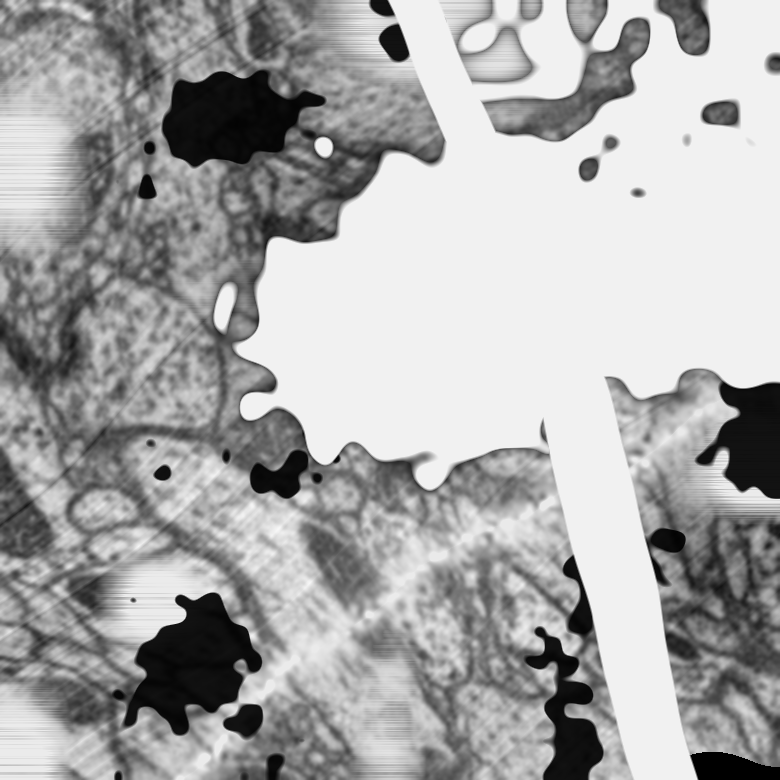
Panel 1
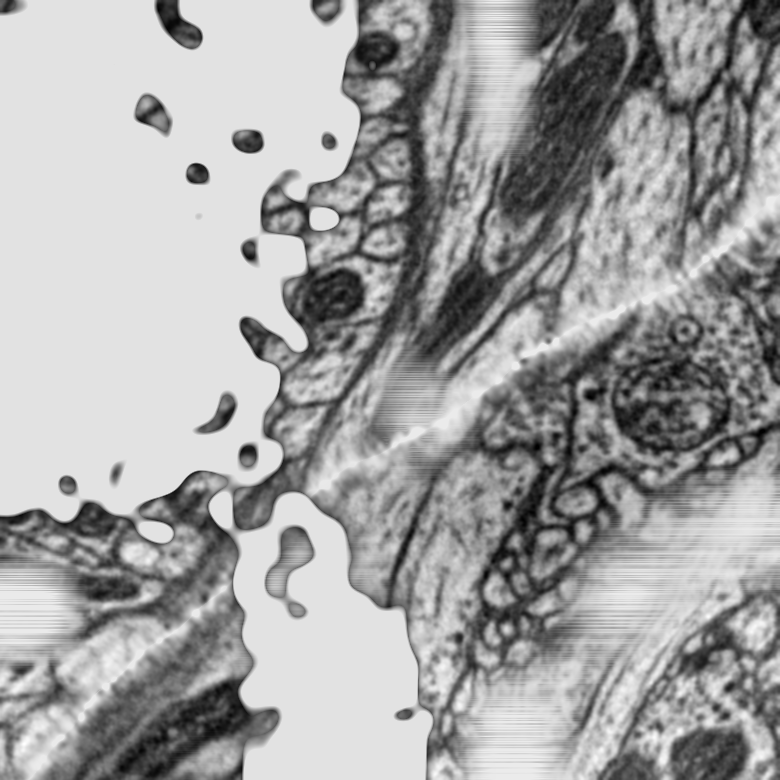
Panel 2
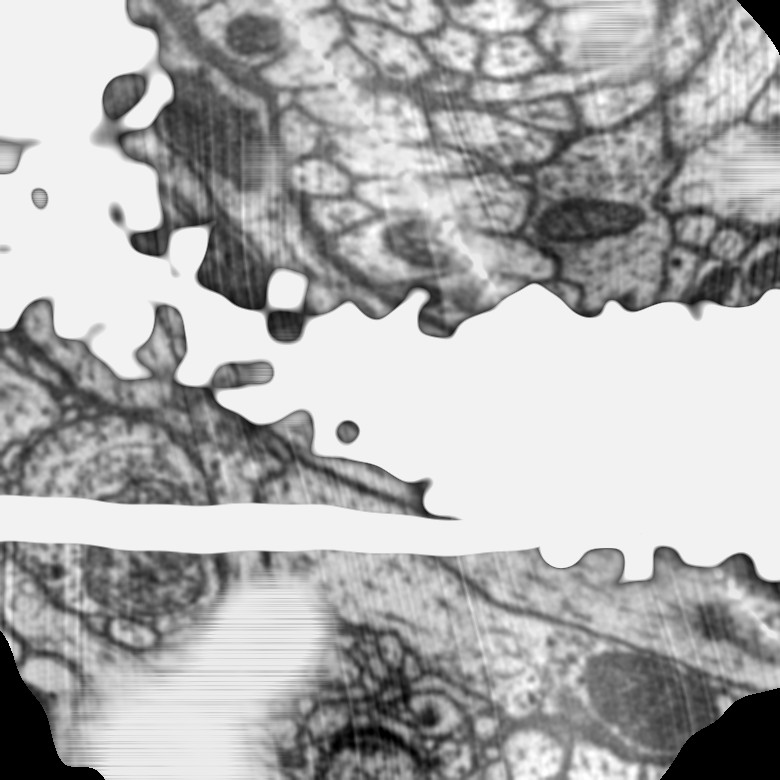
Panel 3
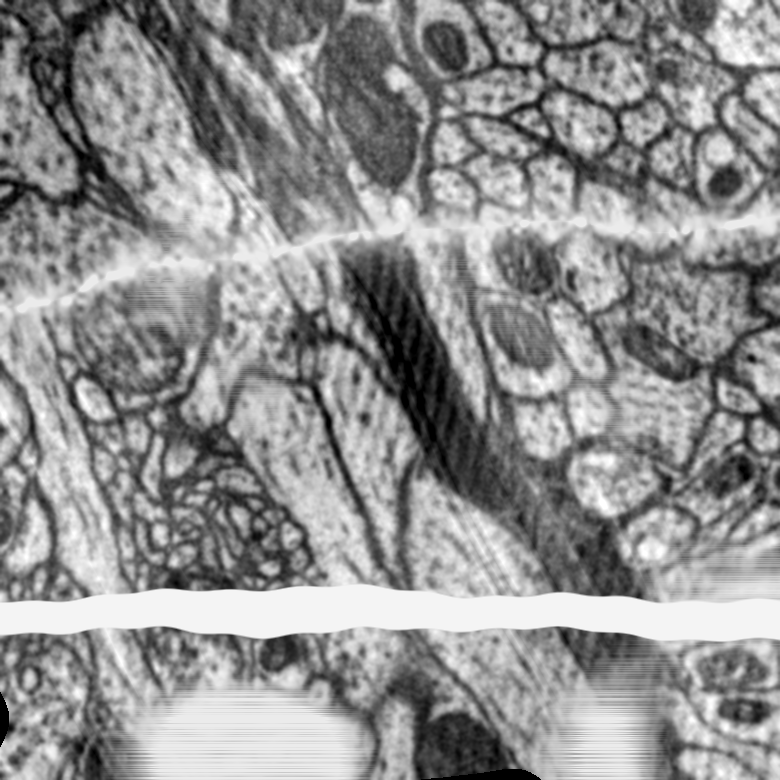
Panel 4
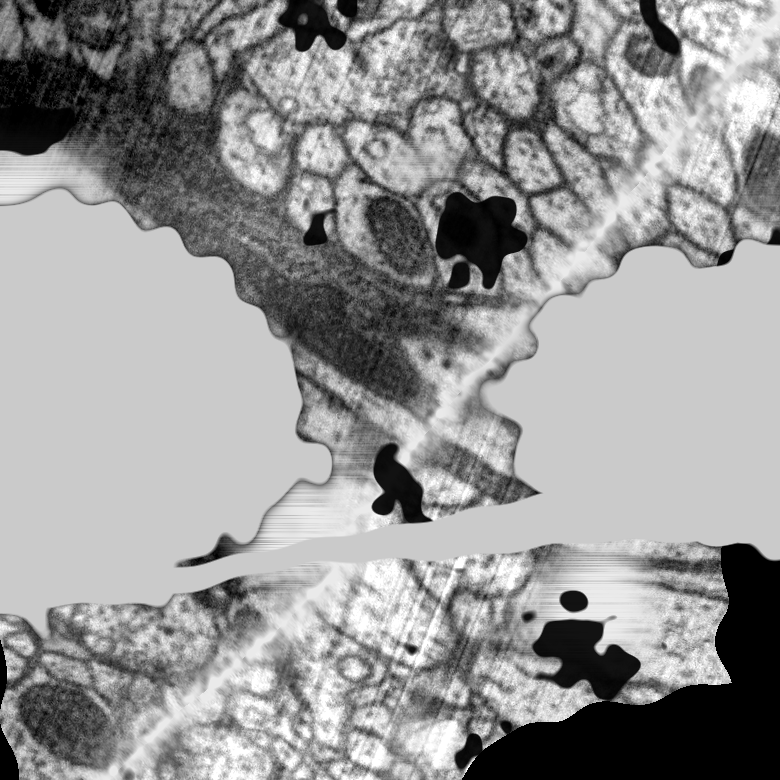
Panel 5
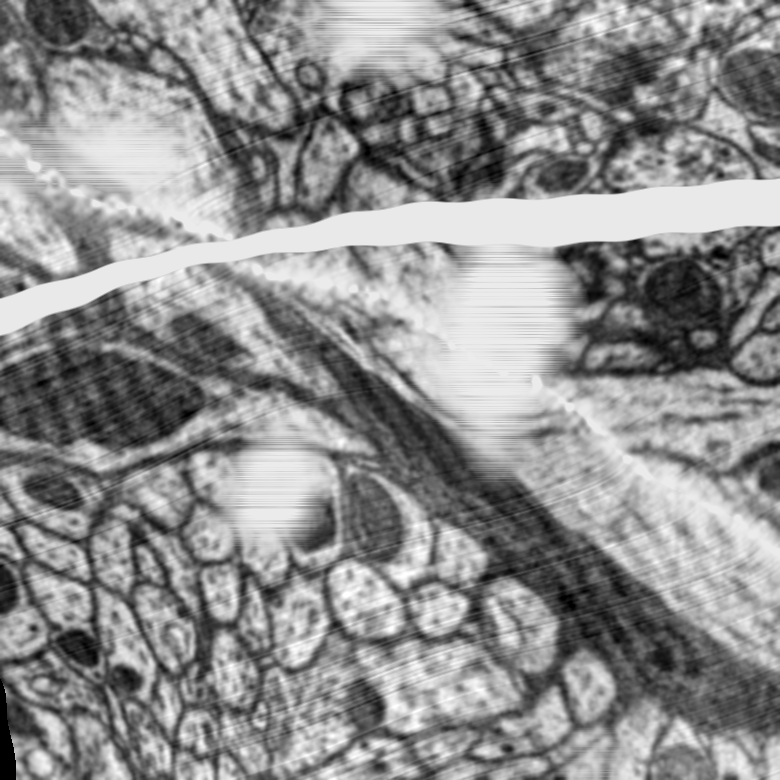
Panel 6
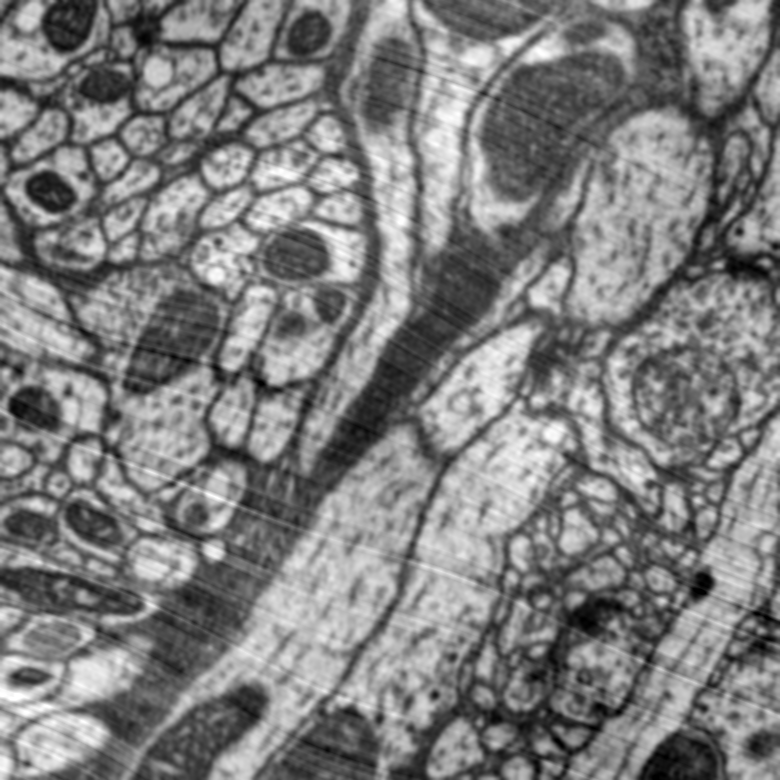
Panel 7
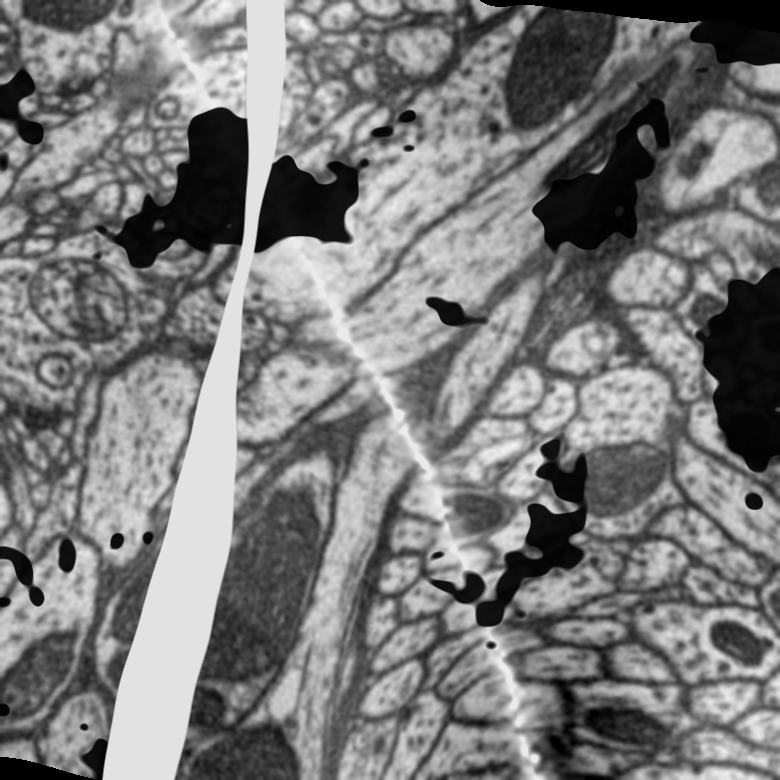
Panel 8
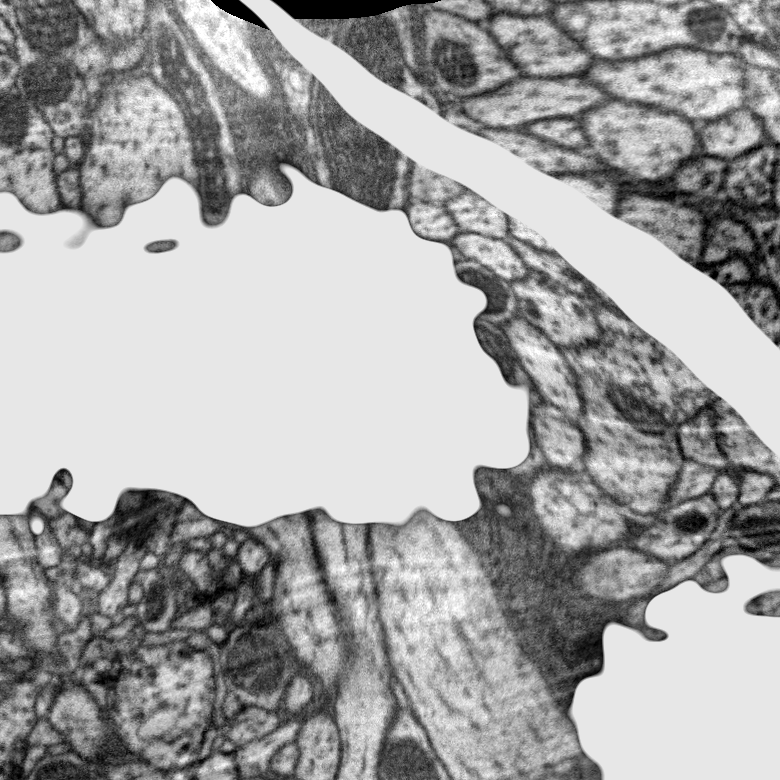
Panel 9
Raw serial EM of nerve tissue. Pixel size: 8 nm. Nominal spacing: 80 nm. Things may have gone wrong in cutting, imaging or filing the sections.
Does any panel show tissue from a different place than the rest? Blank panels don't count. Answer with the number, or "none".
1

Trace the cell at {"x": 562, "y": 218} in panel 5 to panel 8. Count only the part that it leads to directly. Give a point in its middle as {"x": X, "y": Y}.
{"x": 432, "y": 593}

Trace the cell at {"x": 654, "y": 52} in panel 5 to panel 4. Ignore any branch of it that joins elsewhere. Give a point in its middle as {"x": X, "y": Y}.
{"x": 573, "y": 68}

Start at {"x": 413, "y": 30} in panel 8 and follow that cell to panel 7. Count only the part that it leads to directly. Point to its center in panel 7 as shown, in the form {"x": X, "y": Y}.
{"x": 455, "y": 750}

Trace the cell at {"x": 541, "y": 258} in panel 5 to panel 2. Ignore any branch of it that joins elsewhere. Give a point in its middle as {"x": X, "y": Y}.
{"x": 393, "y": 201}

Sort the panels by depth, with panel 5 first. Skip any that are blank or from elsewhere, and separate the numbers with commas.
5, 6, 9, 4, 3, 7, 2, 8

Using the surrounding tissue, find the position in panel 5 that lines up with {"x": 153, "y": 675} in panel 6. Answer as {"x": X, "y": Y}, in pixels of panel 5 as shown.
{"x": 615, "y": 68}

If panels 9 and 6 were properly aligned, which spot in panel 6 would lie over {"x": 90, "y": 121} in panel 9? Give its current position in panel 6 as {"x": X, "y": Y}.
{"x": 104, "y": 65}

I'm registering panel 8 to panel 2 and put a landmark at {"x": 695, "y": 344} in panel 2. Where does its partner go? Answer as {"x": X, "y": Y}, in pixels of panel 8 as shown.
{"x": 46, "y": 354}

